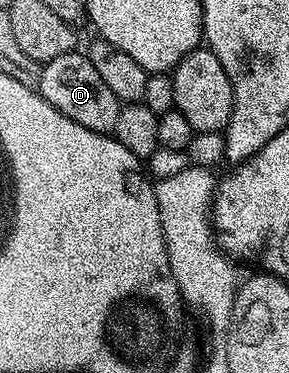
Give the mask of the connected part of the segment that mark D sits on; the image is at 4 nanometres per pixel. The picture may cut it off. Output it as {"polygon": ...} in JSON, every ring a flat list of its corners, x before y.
{"polygon":[[75,50,68,54,60,54,60,58,52,58,52,62,41,65,41,74,36,80,36,91,50,103,64,118,79,129,87,128,93,132,103,134,113,133,120,101,116,94,103,80,92,66,89,55,80,54]]}

